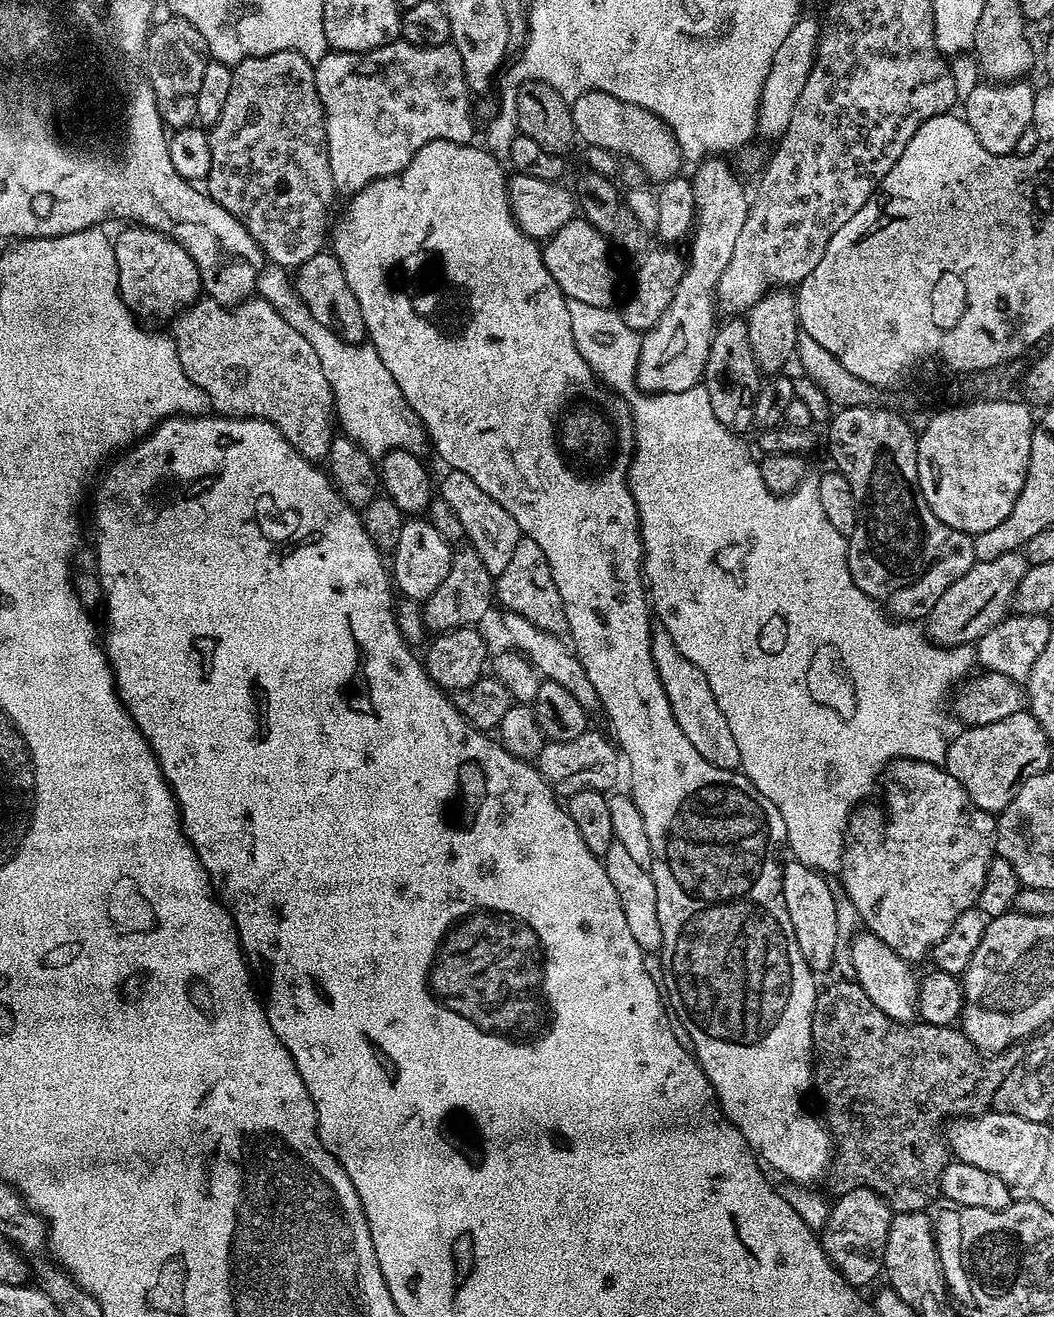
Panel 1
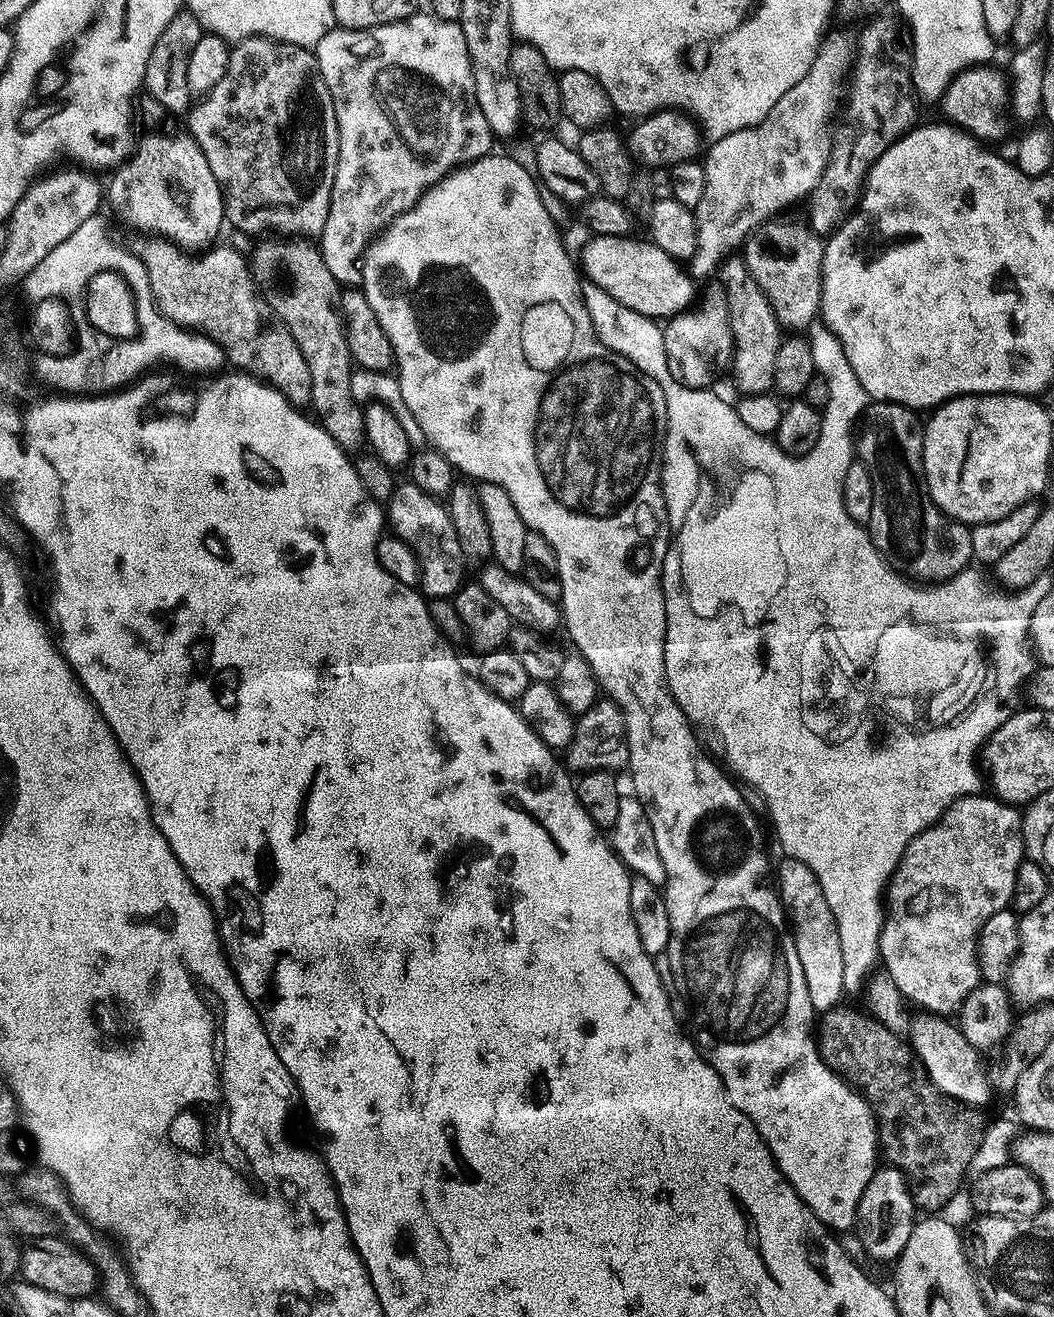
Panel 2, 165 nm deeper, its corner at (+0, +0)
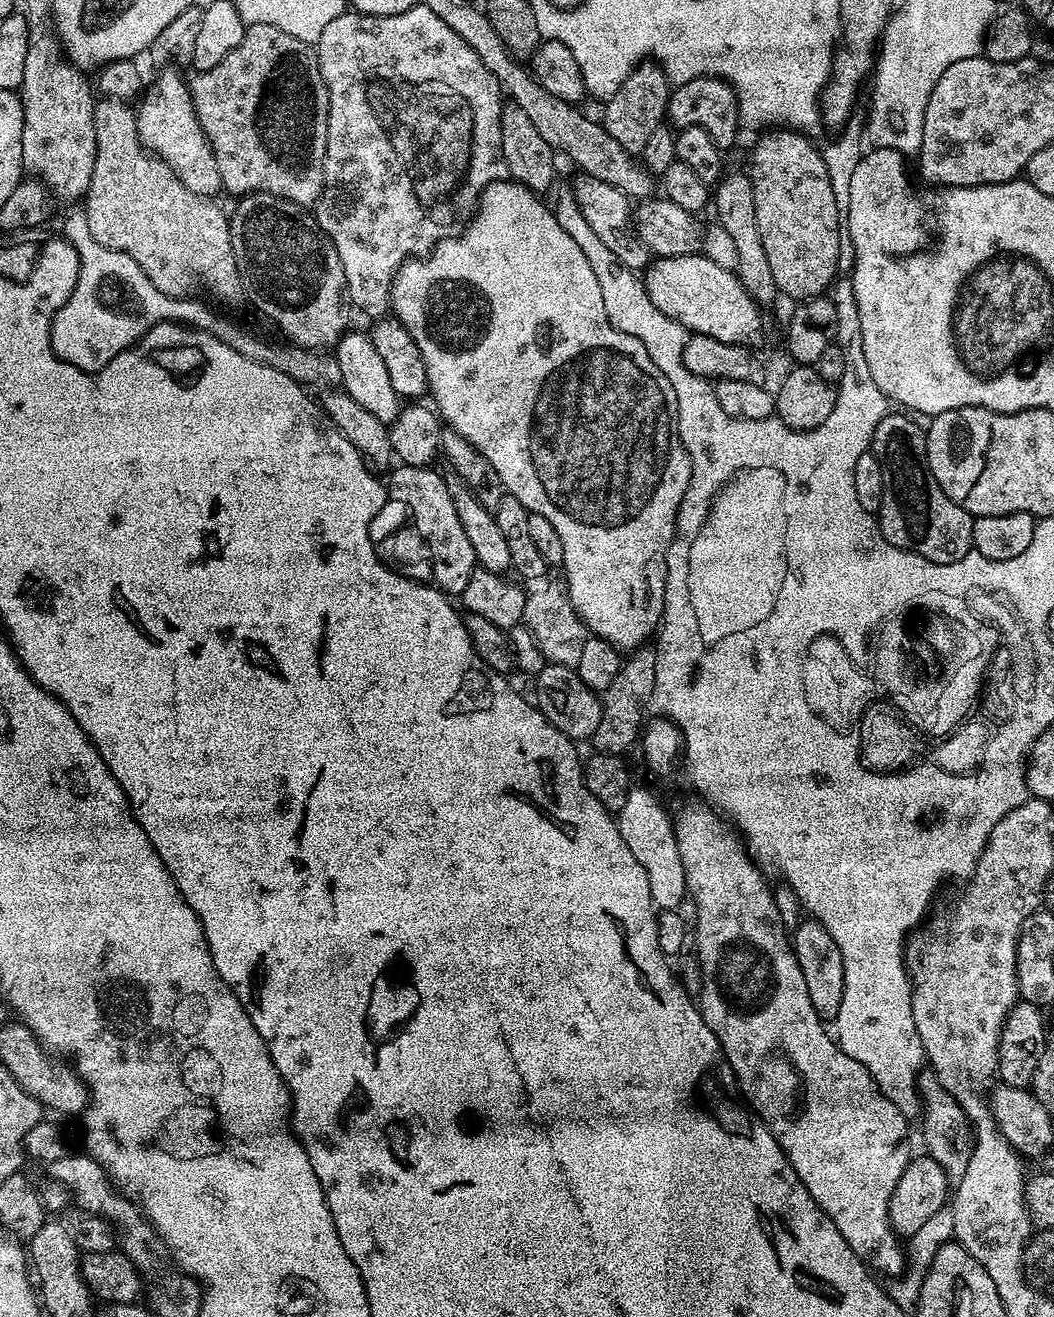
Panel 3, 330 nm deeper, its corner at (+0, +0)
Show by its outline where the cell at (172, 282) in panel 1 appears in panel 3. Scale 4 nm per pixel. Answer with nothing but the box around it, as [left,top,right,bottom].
[135,66,221,197]

